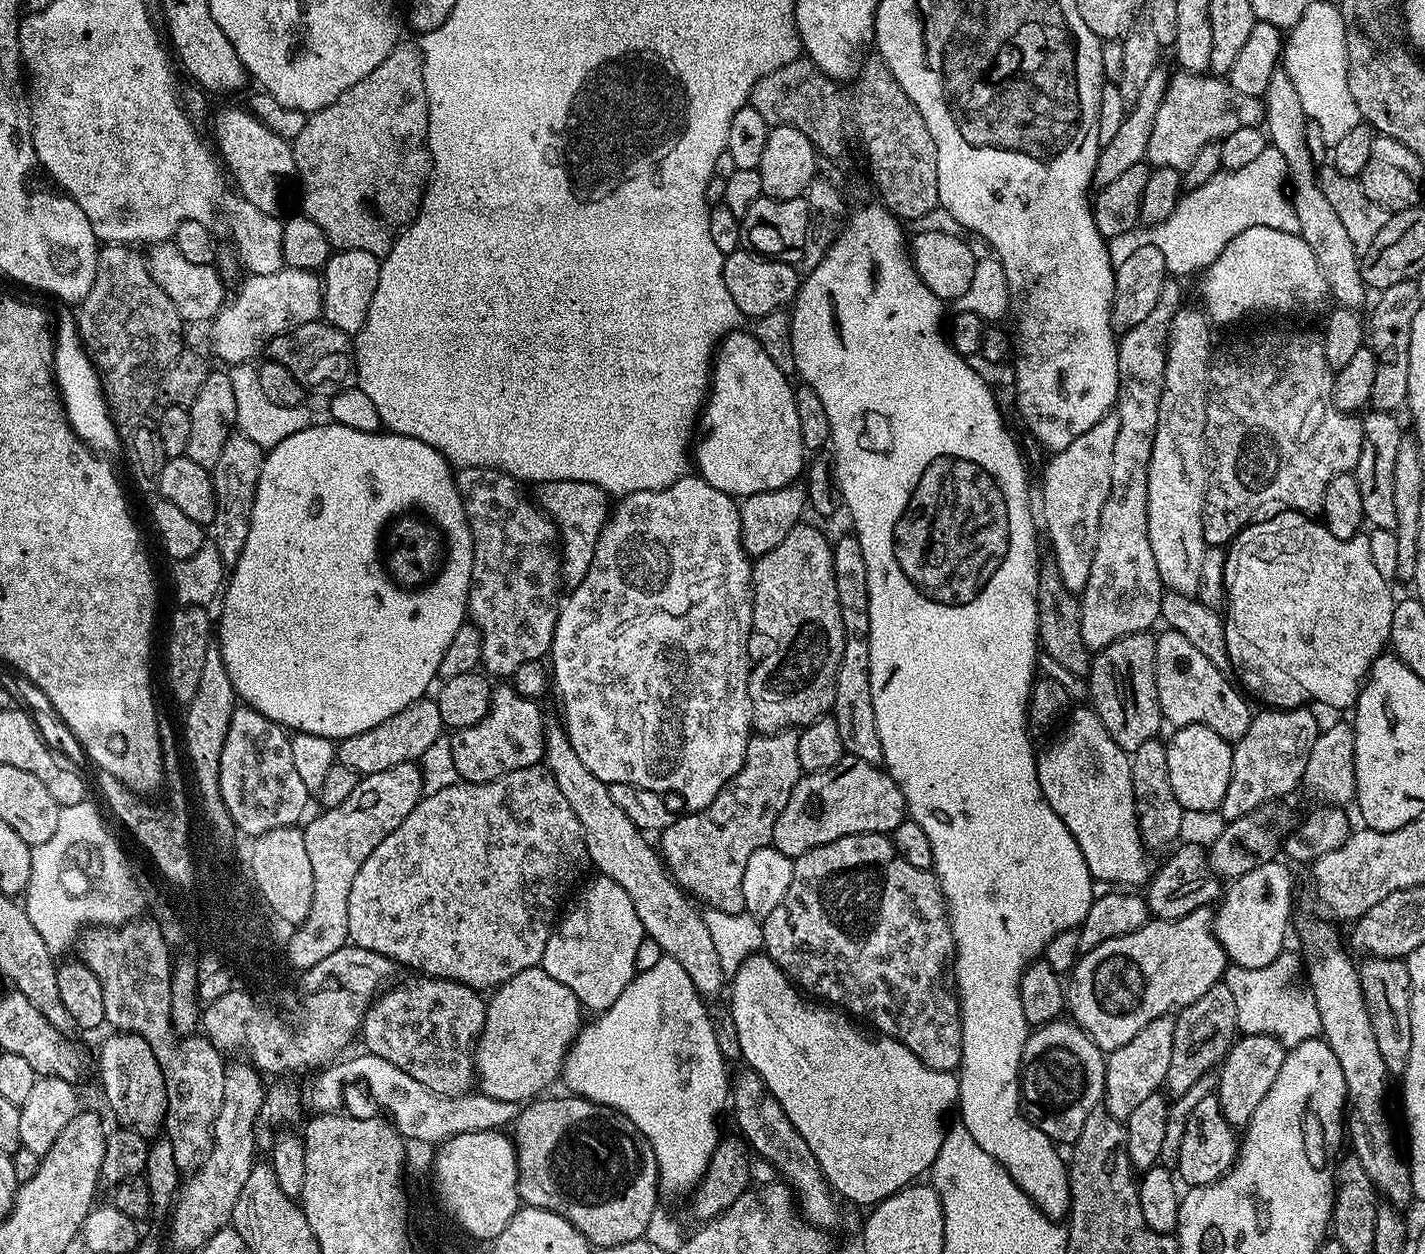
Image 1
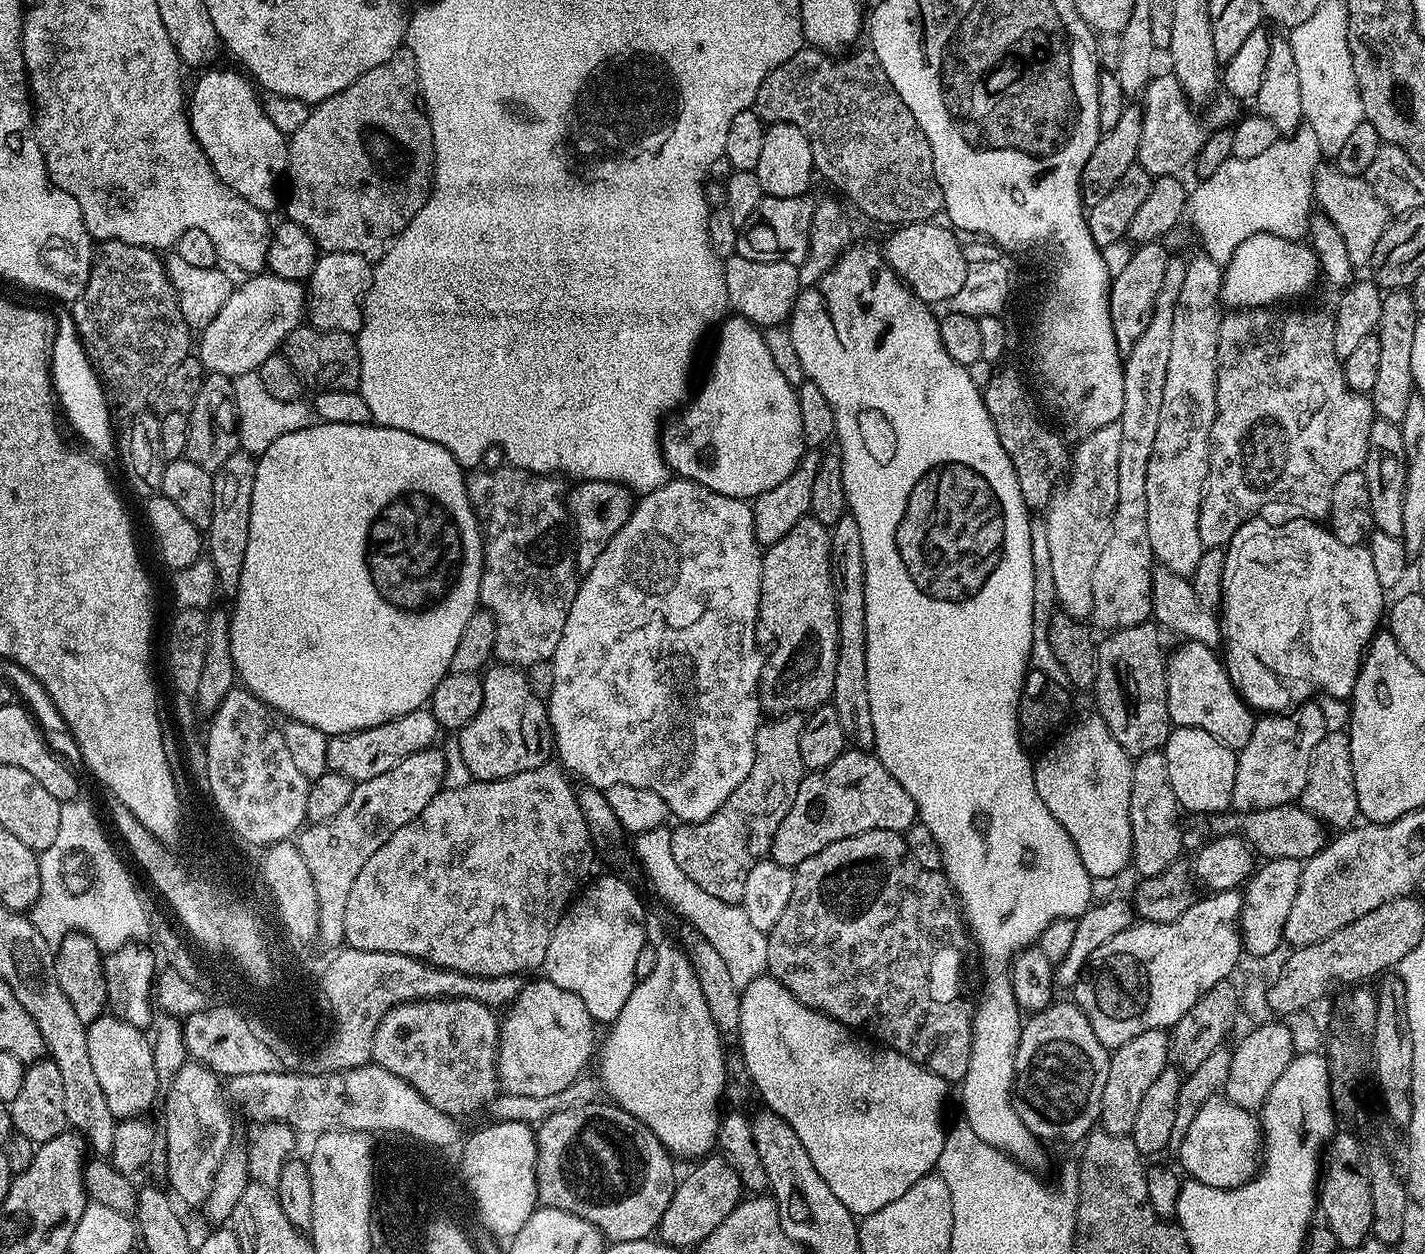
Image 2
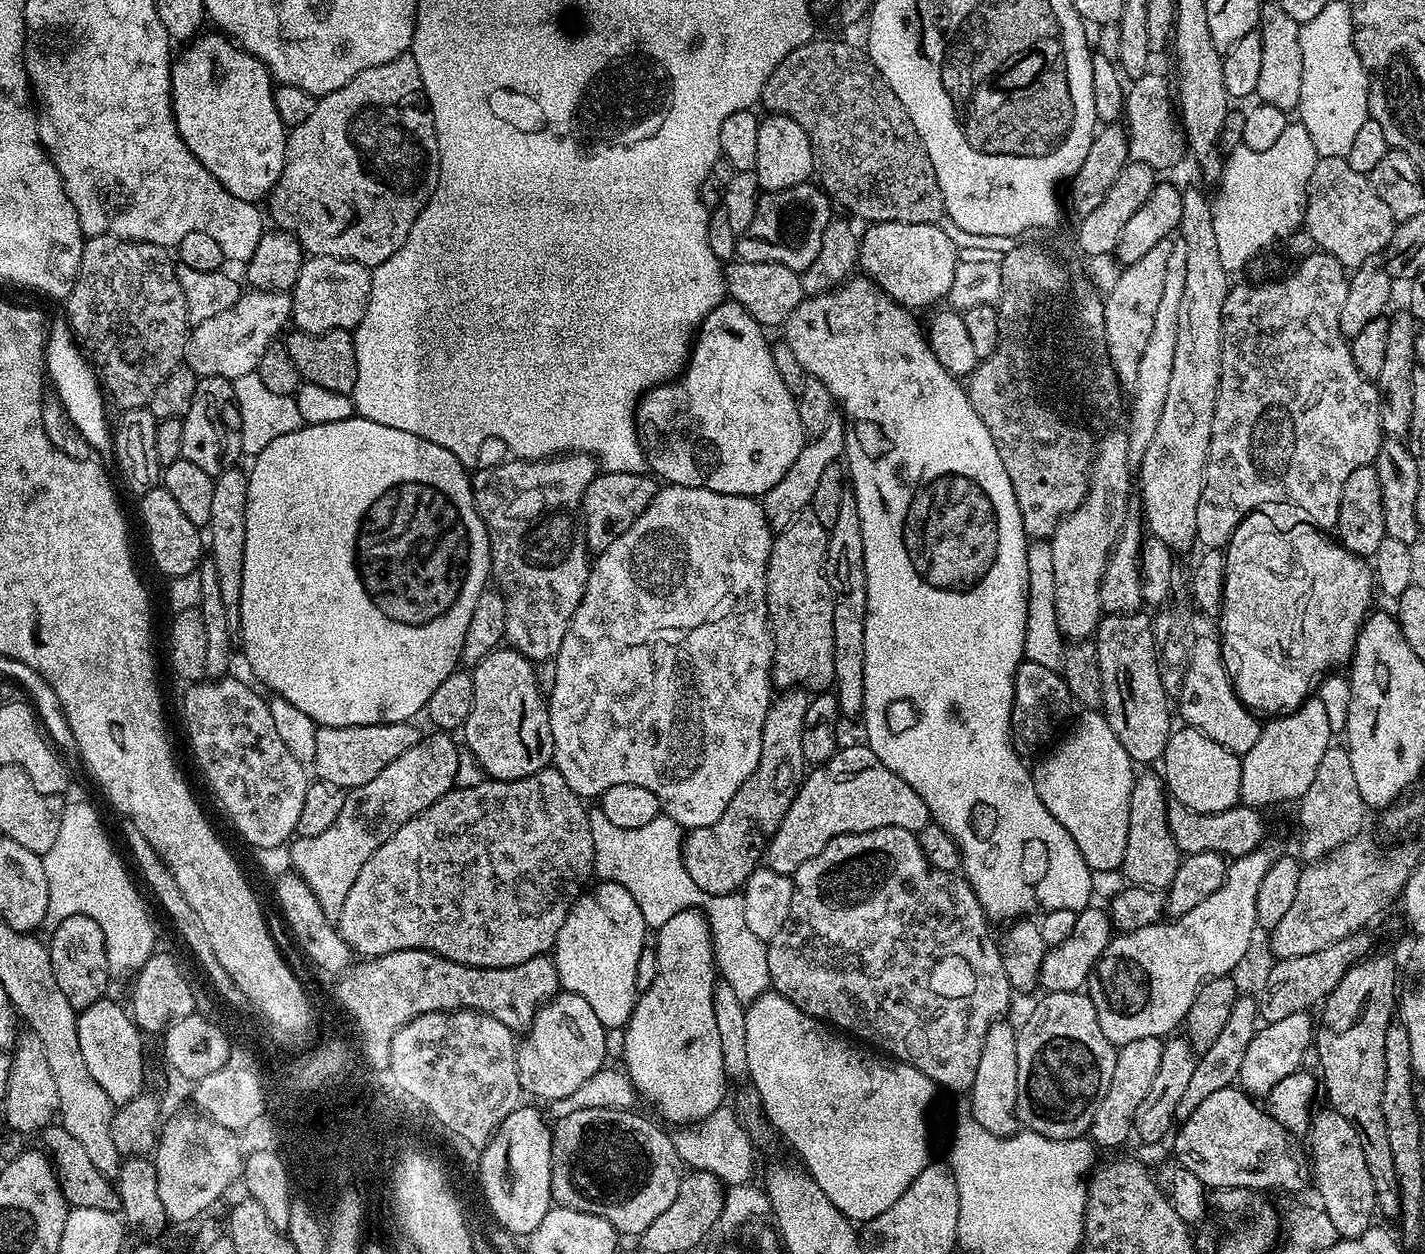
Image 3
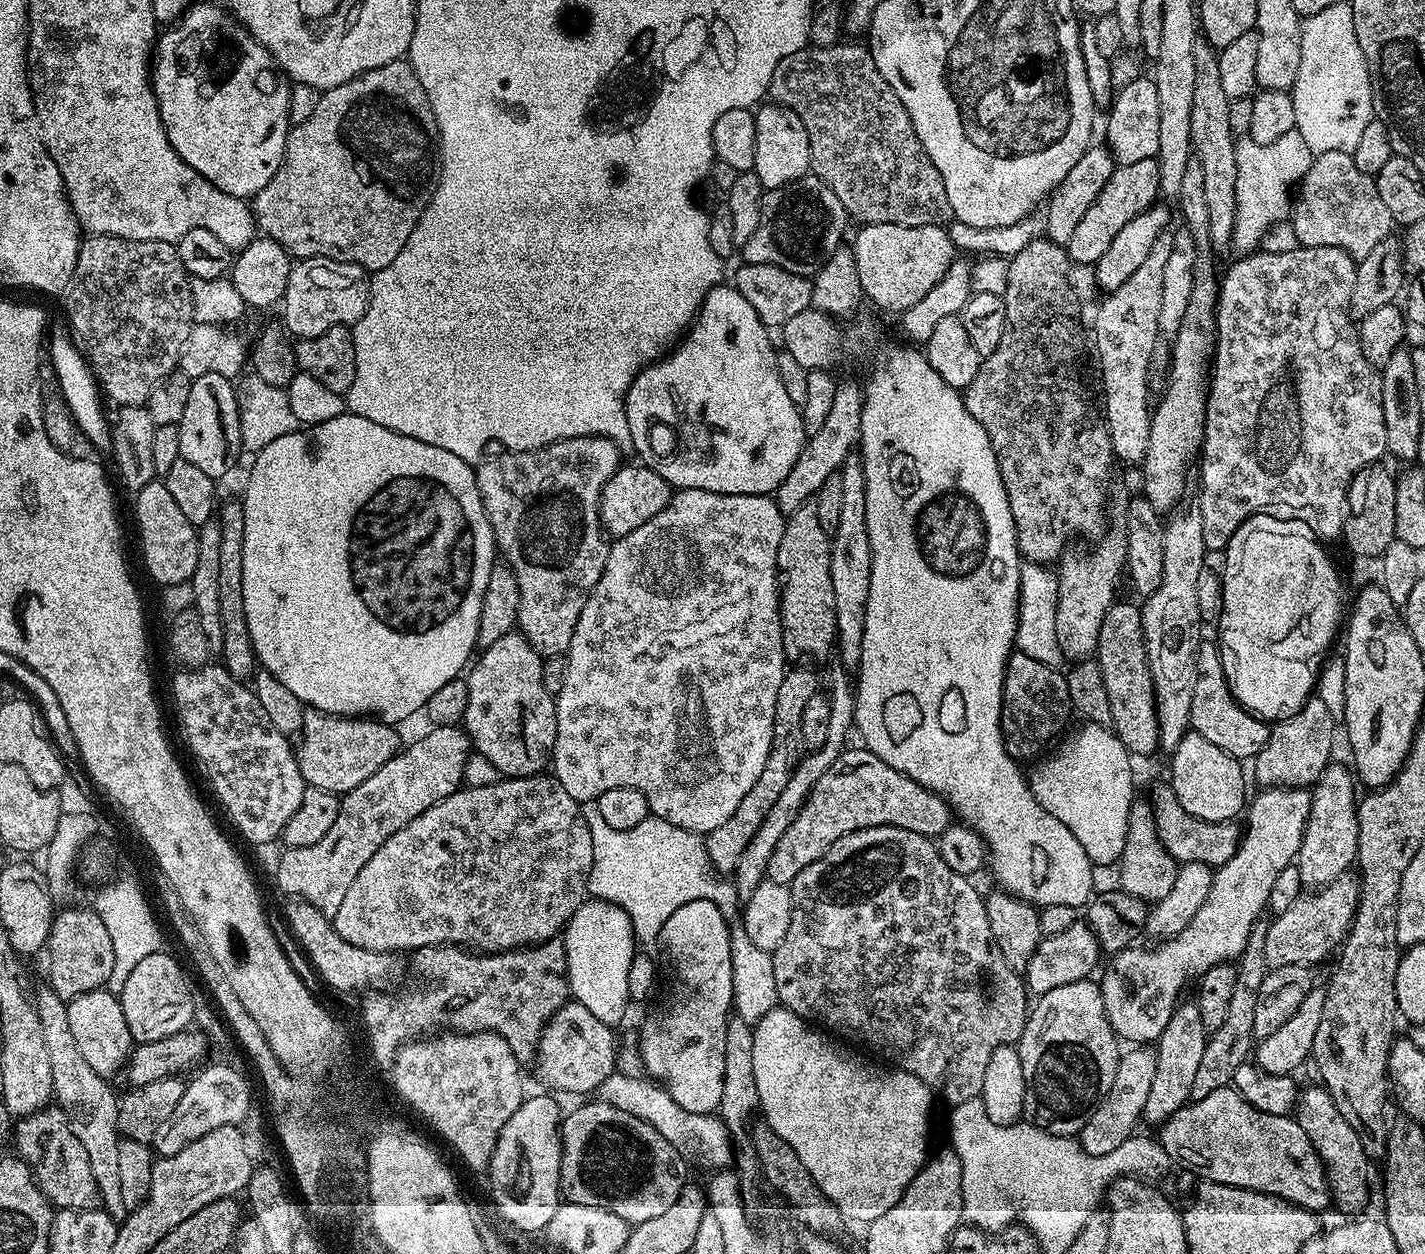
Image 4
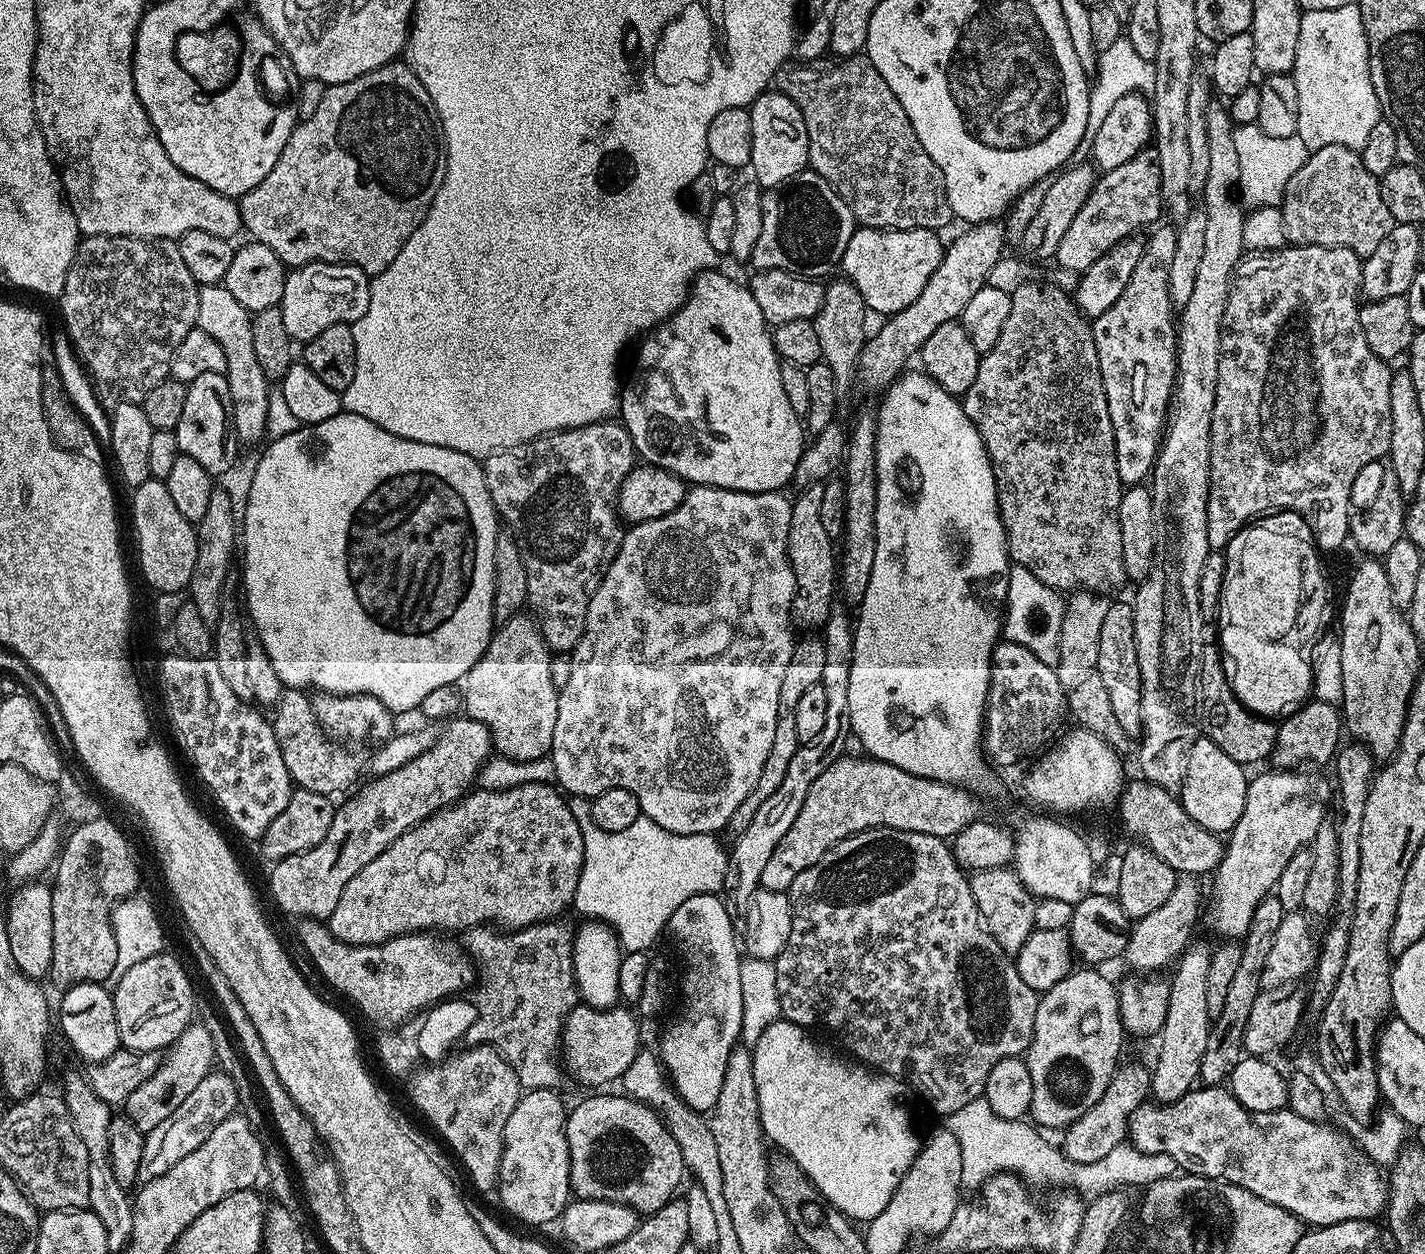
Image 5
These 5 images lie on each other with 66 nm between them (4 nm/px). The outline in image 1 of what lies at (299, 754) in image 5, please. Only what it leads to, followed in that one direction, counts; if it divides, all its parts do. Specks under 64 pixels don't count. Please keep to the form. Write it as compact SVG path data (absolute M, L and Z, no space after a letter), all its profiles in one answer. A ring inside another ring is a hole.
M421 698L406 706L406 710L398 710L394 718L386 718L386 722L378 722L378 726L370 730L362 730L362 734L354 734L339 741L336 758L339 763L360 776L369 776L375 772L390 770L399 764L419 761L444 731L442 714L438 714L435 699Z

